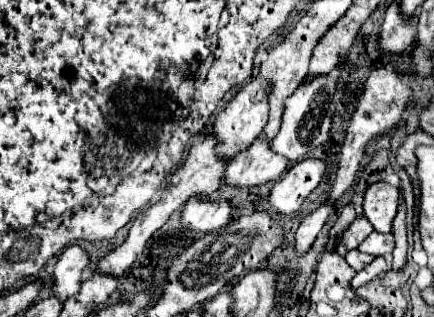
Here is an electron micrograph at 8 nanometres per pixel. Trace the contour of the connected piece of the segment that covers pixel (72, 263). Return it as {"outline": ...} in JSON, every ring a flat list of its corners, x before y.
{"outline":[[68,246,54,270,54,296,66,300,76,294,82,272,86,272,90,266,90,254,82,246]]}

